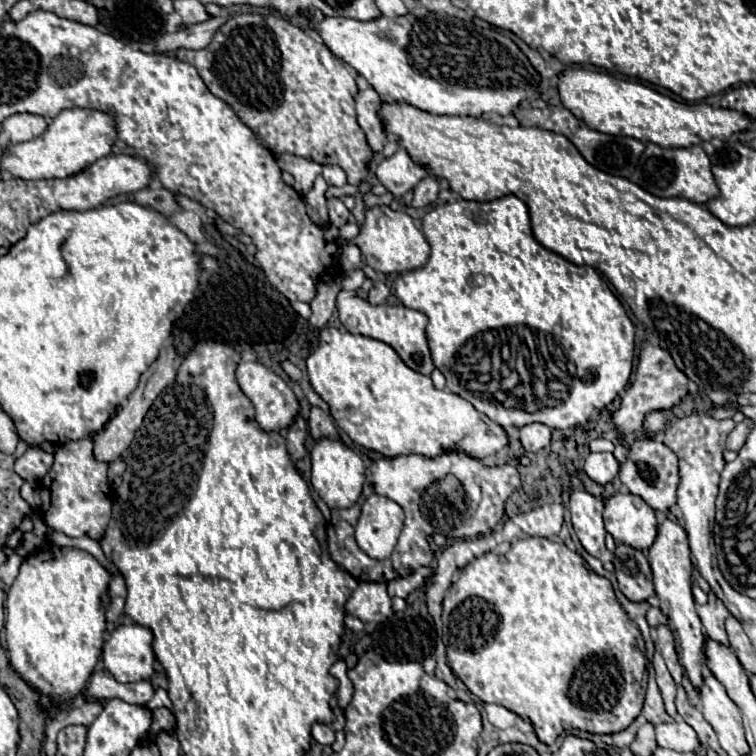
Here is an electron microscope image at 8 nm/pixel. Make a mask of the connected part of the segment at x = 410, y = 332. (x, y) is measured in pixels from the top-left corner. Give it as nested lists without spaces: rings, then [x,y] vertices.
[[[341,290],[339,296],[337,296],[337,310],[341,324],[351,334],[361,334],[361,336],[381,340],[381,342],[389,344],[409,368],[413,368],[413,370],[417,370],[425,376],[429,376],[433,372],[435,366],[431,362],[431,352],[429,352],[429,346],[427,346],[427,338],[425,338],[425,326],[427,326],[425,314],[411,310],[411,308],[403,308],[403,304],[371,306],[357,292],[345,292],[345,290]]]

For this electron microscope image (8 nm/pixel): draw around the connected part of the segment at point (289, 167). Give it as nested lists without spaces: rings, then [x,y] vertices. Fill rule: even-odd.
[[[277,156],[277,162],[281,170],[291,172],[295,176],[295,188],[301,194],[307,194],[309,186],[315,182],[315,176],[321,172],[321,166],[309,158],[297,158],[297,156]]]

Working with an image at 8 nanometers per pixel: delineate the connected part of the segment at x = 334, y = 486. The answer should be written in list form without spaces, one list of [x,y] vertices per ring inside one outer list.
[[[323,438],[311,450],[311,464],[313,464],[311,486],[329,508],[351,508],[359,500],[365,484],[365,466],[351,448],[347,448],[339,440]]]

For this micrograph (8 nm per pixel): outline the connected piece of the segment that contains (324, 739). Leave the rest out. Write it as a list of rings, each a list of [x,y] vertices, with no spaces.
[[[315,724],[313,726],[313,738],[319,742],[319,744],[327,744],[331,746],[335,742],[335,732],[331,726],[327,724]]]

